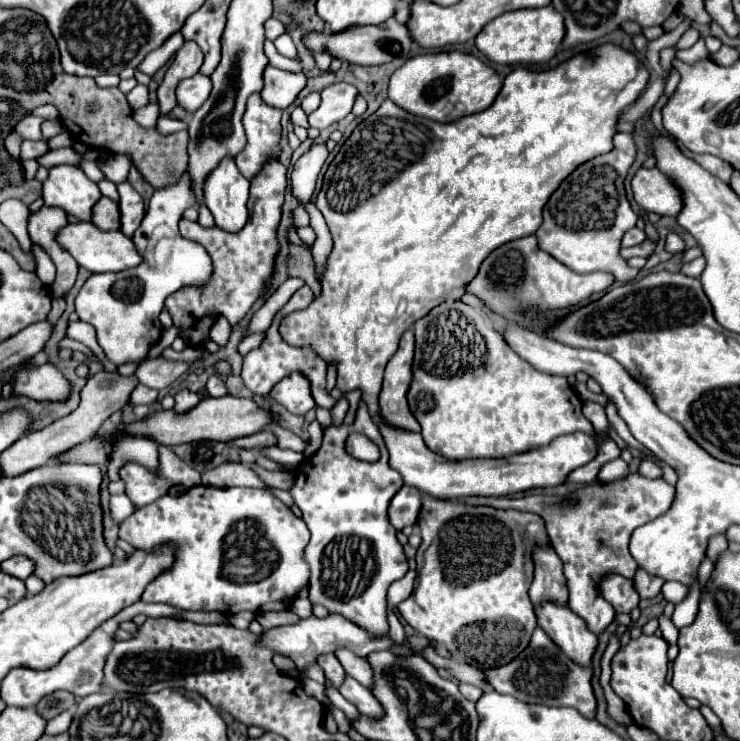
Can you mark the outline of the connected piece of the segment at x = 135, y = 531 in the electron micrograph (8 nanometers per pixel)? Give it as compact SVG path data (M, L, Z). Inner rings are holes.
M196 485L178 497L162 495L120 523L120 539L146 553L152 553L166 543L174 545L176 557L172 567L164 569L154 581L150 581L142 593L142 601L146 603L170 603L180 609L220 611L226 615L238 611L286 611L308 585L310 577L308 565L302 559L302 551L310 539L304 519L296 517L290 507L264 489L218 489Z

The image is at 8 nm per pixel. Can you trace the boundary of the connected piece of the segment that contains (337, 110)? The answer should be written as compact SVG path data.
M332 83L332 85L328 85L320 93L320 97L322 97L320 107L308 115L310 127L326 129L332 123L338 123L340 119L344 119L352 111L356 93L358 93L356 87L350 85L350 83Z

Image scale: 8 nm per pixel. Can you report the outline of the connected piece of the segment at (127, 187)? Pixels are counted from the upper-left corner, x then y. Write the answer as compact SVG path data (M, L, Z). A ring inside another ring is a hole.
M128 181L118 183L118 193L120 193L118 205L120 205L120 223L122 223L120 229L126 237L132 237L144 217L144 203Z

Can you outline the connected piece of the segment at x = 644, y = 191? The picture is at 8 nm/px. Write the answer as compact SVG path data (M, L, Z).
M640 167L632 179L632 191L634 201L646 213L658 213L670 217L676 217L680 213L682 207L680 191L656 167L654 169Z

